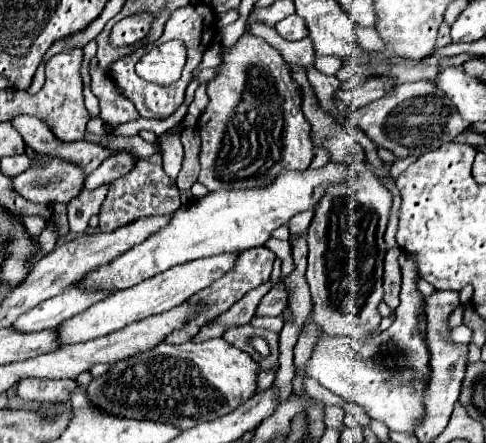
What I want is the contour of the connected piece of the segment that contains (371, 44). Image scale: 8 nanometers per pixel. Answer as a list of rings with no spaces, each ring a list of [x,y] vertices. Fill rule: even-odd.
[[[356,24],[356,36],[362,48],[366,50],[374,50],[374,52],[384,52],[386,50],[386,42],[380,38],[376,28],[364,28],[360,24]]]

